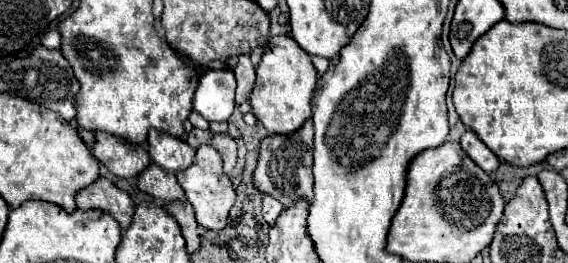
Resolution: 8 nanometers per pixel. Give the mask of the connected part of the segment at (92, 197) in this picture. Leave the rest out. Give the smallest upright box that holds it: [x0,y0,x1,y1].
[76,178,134,230]

